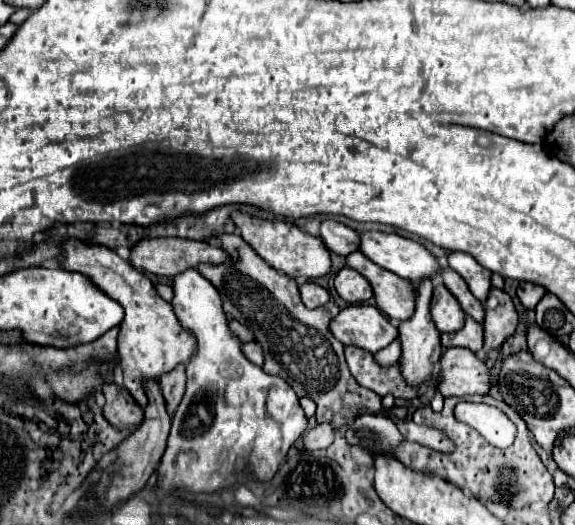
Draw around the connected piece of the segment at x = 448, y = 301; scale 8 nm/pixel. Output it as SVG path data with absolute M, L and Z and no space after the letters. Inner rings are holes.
M439 276L433 280L433 300L431 300L431 320L439 332L455 332L465 322L465 312L453 294L445 288Z

